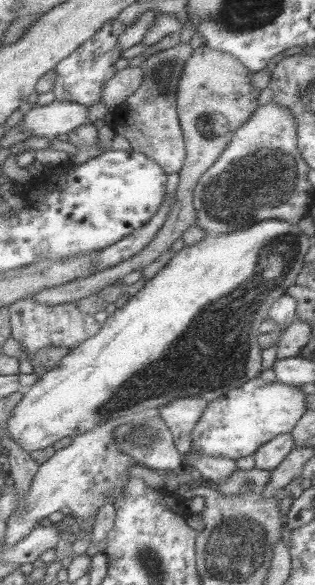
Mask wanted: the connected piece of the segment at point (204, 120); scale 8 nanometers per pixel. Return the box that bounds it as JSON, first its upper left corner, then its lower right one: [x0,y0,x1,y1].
[31,44,260,305]

